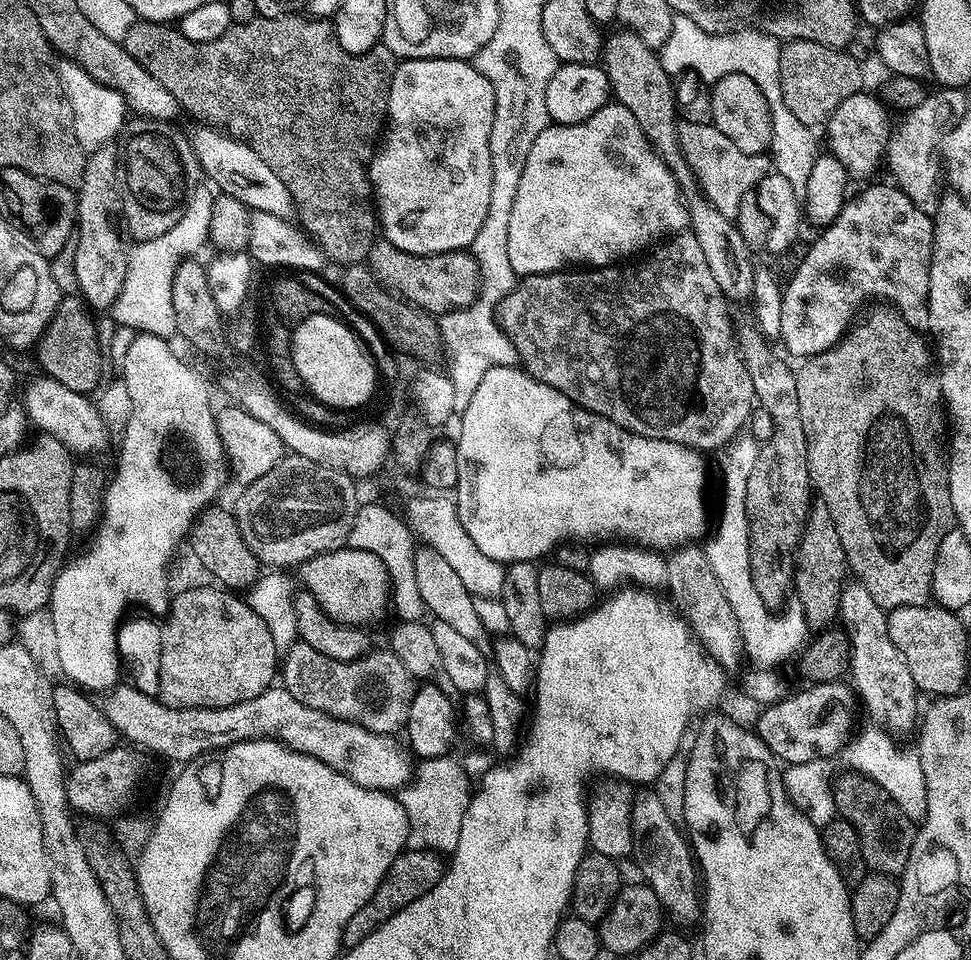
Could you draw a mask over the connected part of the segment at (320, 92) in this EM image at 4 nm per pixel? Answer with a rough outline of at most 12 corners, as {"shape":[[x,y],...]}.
{"shape":[[327,19],[122,45],[256,151],[331,263],[378,243],[368,165],[398,58]]}

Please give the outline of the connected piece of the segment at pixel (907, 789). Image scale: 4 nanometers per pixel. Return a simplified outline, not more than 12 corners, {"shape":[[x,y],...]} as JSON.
{"shape":[[864,728],[848,760],[913,822],[926,816],[919,755]]}

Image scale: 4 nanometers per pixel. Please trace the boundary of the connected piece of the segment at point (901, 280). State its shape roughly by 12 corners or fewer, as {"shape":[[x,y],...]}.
{"shape":[[872,184],[783,285],[779,343],[817,356],[867,300],[929,327],[934,220]]}

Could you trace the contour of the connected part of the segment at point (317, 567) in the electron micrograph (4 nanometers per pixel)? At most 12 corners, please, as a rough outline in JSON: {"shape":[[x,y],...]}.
{"shape":[[345,546],[302,564],[328,616],[366,626],[391,580],[370,551]]}

